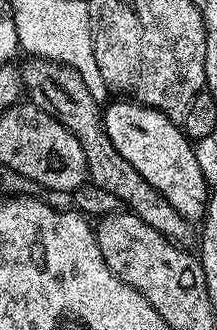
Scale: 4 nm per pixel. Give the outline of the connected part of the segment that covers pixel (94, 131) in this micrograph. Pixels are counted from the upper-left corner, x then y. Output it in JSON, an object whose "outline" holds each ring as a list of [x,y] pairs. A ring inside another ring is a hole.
{"outline":[[[37,60],[30,61],[26,67],[23,66],[23,86],[25,87],[29,100],[35,107],[41,108],[48,114],[53,116],[54,119],[60,121],[80,142],[80,147],[84,151],[87,178],[89,182],[100,189],[105,189],[109,194],[116,196],[121,204],[124,204],[129,210],[134,212],[134,215],[140,217],[146,225],[150,225],[156,229],[157,232],[164,236],[168,236],[169,239],[177,243],[187,242],[186,239],[192,231],[192,225],[164,199],[162,194],[156,193],[152,185],[148,185],[148,181],[144,180],[144,177],[140,176],[140,173],[136,169],[132,168],[124,157],[120,156],[120,153],[116,151],[115,145],[108,138],[108,133],[104,129],[102,119],[102,107],[99,101],[94,99],[90,90],[84,85],[81,77],[75,72],[75,70],[57,63],[55,61]]]}

